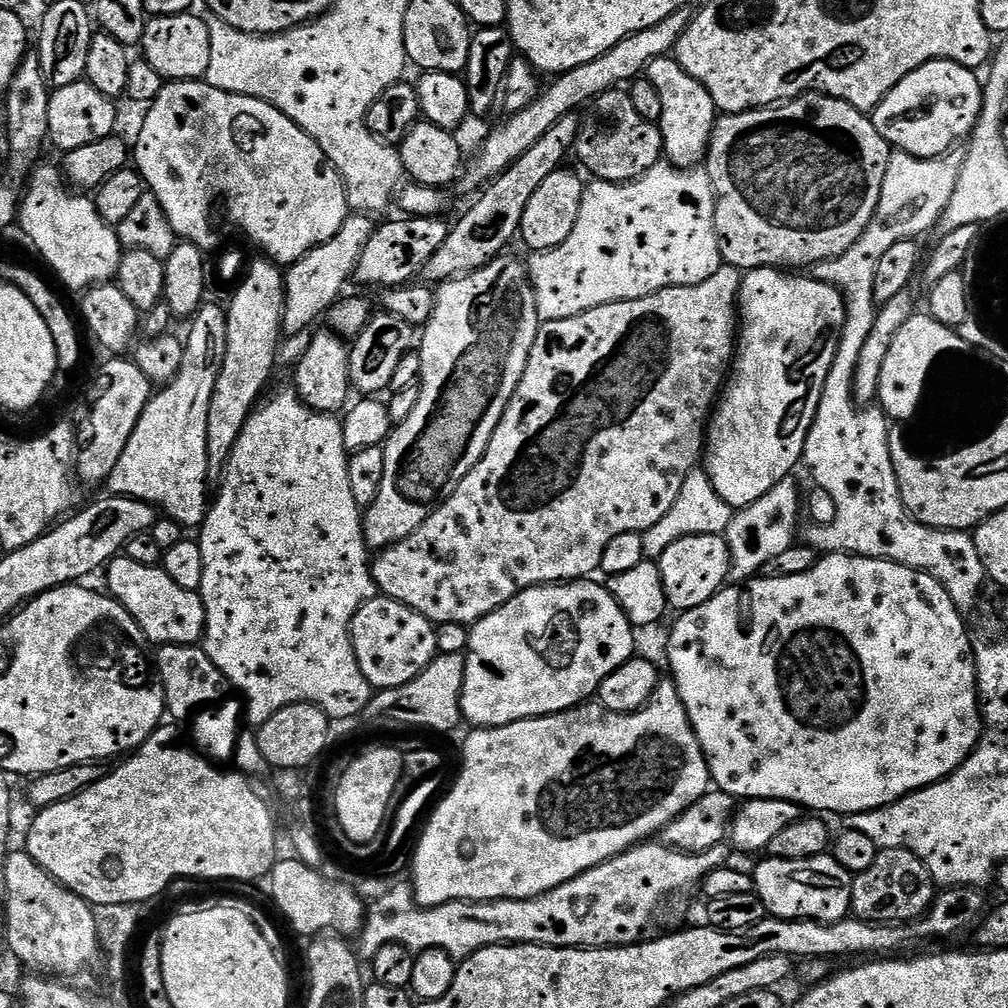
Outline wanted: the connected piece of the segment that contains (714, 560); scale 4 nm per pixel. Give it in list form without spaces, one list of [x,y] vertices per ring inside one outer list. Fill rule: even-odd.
[[[723,535],[687,536],[666,546],[658,563],[669,609],[677,613],[689,612],[702,606],[712,595],[729,583],[732,570],[731,548]]]

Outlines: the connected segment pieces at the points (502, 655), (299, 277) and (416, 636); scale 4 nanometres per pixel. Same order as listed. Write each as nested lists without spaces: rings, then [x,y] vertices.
[[[585,578],[573,580],[563,584],[540,584],[536,588],[527,588],[524,592],[518,593],[510,602],[506,602],[498,610],[486,614],[481,620],[471,625],[468,634],[468,647],[464,661],[466,662],[466,674],[464,675],[464,685],[462,686],[462,702],[460,710],[465,721],[468,720],[476,728],[501,728],[507,724],[512,724],[516,720],[535,720],[537,716],[553,716],[555,712],[565,712],[567,708],[575,708],[595,697],[600,690],[600,683],[618,666],[622,666],[626,661],[633,659],[638,646],[638,636],[628,621],[628,616],[622,610],[622,606],[613,598],[603,583],[595,584],[595,579]]]
[[[350,214],[344,219],[342,230],[325,244],[310,250],[301,260],[287,269],[285,280],[285,310],[283,331],[304,332],[316,319],[345,295],[348,280],[355,277],[356,267],[370,242],[374,231],[373,217],[368,214]]]
[[[380,594],[365,600],[352,615],[352,645],[358,666],[373,689],[393,688],[410,682],[436,659],[437,625],[410,606]]]

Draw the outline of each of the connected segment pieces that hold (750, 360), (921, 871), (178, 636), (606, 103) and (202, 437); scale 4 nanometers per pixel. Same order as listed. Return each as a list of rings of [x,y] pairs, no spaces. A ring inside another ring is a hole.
[[[754,268],[741,279],[740,294],[738,297],[738,320],[742,325],[742,331],[738,336],[738,359],[730,369],[730,379],[719,397],[714,408],[714,415],[711,417],[706,433],[706,451],[702,457],[702,467],[712,480],[714,490],[734,510],[751,506],[758,502],[772,487],[789,479],[793,475],[792,467],[801,463],[804,454],[804,443],[812,429],[814,418],[818,414],[818,406],[822,398],[822,390],[826,386],[826,378],[832,369],[832,363],[836,360],[837,352],[841,351],[841,336],[844,330],[844,321],[847,318],[844,293],[834,285],[824,281],[809,279],[804,274],[793,274],[788,270],[779,268]]]
[[[882,848],[877,851],[874,866],[870,866],[870,870],[853,875],[850,912],[855,919],[865,920],[871,924],[911,924],[932,907],[937,895],[938,888],[932,875],[928,873],[928,867],[913,852],[905,848]]]
[[[126,554],[109,560],[106,565],[107,572],[107,595],[117,600],[129,612],[149,641],[152,639],[156,646],[199,645],[203,641],[206,610],[199,592],[182,590],[182,586],[178,586],[178,582],[174,582],[174,578],[170,578],[170,574],[166,574],[163,567],[142,566],[142,562],[134,562]]]
[[[627,91],[602,93],[596,97],[592,110],[592,117],[583,121],[576,137],[574,152],[580,155],[581,162],[593,172],[591,175],[595,179],[627,184],[630,180],[640,179],[655,164],[661,163],[664,139],[660,129],[634,110],[634,102]]]
[[[210,302],[203,303],[197,313],[191,319],[190,332],[185,335],[184,338],[184,352],[182,358],[182,366],[179,367],[179,374],[171,381],[169,385],[165,385],[158,393],[155,393],[151,400],[148,401],[147,406],[143,410],[143,414],[140,415],[138,426],[134,428],[133,434],[130,436],[130,441],[126,444],[126,449],[123,450],[121,458],[118,458],[118,465],[114,466],[114,470],[108,476],[106,481],[107,491],[113,496],[126,496],[133,497],[136,500],[146,501],[153,507],[160,509],[169,519],[179,522],[185,528],[199,527],[208,513],[209,496],[206,496],[208,492],[208,480],[207,480],[207,428],[208,428],[208,416],[209,408],[211,404],[211,398],[213,396],[214,388],[216,386],[217,378],[221,372],[224,358],[226,356],[226,348],[228,346],[228,324],[227,324],[227,311],[222,305],[221,307],[216,304],[210,304]]]

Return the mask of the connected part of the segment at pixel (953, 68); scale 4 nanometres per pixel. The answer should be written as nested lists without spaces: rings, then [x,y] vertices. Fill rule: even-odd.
[[[931,60],[920,68],[916,68],[902,82],[898,82],[888,91],[886,98],[871,113],[872,124],[878,134],[893,149],[906,152],[922,160],[941,157],[955,145],[955,140],[960,140],[969,135],[976,127],[980,108],[983,106],[983,87],[981,77],[971,68],[963,68],[952,60]]]

